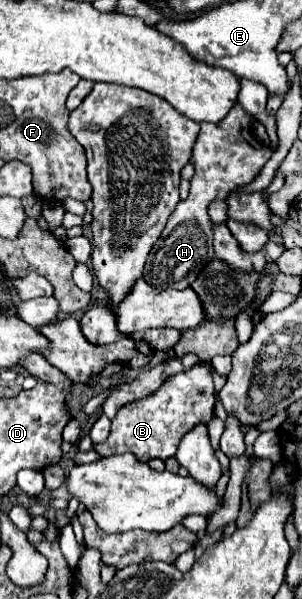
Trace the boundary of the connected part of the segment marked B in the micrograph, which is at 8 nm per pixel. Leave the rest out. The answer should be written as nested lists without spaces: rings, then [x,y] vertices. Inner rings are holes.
[[[195,365],[189,371],[171,375],[163,381],[163,385],[153,391],[151,395],[143,397],[141,401],[133,401],[123,405],[115,419],[111,421],[109,437],[93,445],[93,449],[101,457],[117,455],[117,453],[133,453],[141,463],[151,459],[167,461],[175,455],[181,437],[199,423],[209,423],[213,417],[215,405],[215,389],[213,389],[213,375],[207,365]]]

